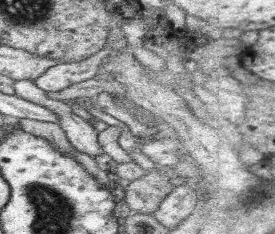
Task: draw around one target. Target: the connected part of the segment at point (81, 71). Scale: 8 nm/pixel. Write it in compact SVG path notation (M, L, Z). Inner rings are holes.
M100 50L82 61L50 66L38 78L35 78L34 84L45 92L58 92L70 84L88 80L97 74L105 55Z

